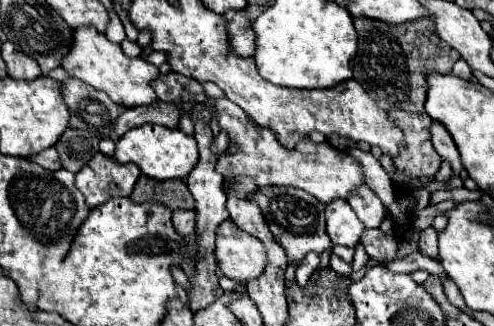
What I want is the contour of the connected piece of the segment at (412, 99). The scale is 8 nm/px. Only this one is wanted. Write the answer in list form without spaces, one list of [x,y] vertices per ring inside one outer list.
[[[420,17],[400,25],[388,25],[374,19],[354,19],[354,27],[358,31],[354,81],[358,81],[384,111],[404,109],[412,113],[424,113],[428,91],[426,75],[432,71],[450,73],[452,65],[460,57],[458,51],[454,51],[446,41],[440,41],[434,31],[432,17]]]

